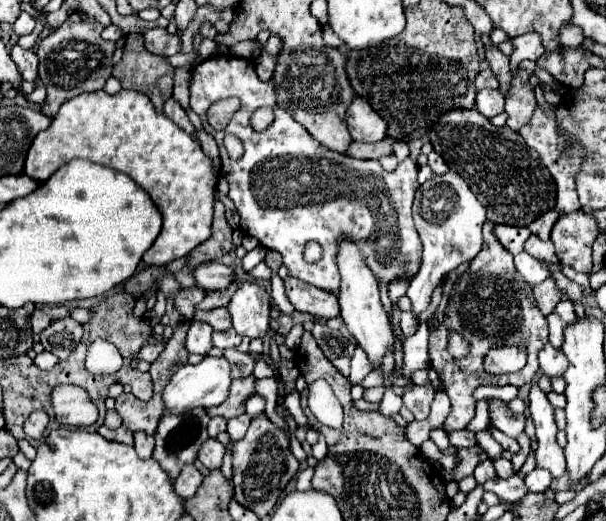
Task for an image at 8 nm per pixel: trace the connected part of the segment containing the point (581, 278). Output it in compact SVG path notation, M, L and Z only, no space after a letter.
M559 264L559 268L563 270L563 274L567 274L571 280L577 282L580 286L585 288L590 287L590 276L588 274L575 272L575 270L571 270L571 266L563 266L563 264Z

